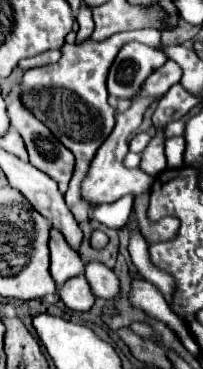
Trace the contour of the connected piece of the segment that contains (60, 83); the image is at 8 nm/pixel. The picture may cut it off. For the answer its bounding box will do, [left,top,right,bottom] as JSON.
[20,28,160,222]

